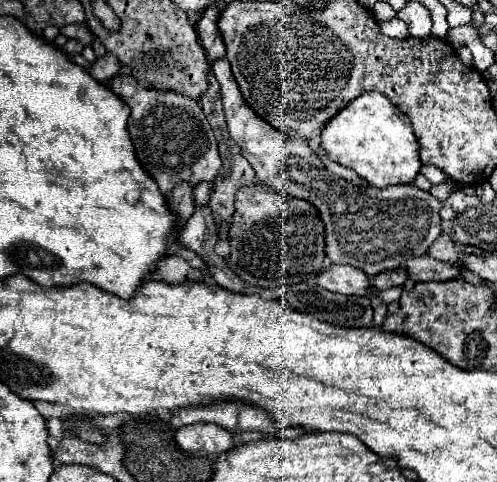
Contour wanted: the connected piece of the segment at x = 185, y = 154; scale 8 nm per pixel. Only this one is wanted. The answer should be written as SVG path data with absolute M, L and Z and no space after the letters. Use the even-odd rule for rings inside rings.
M118 74L110 80L110 90L120 96L132 110L128 120L128 132L132 136L136 156L148 174L158 182L162 194L170 194L172 188L186 180L198 184L202 180L214 180L222 168L218 154L218 142L202 112L202 106L176 92L160 92L142 86L132 76Z

